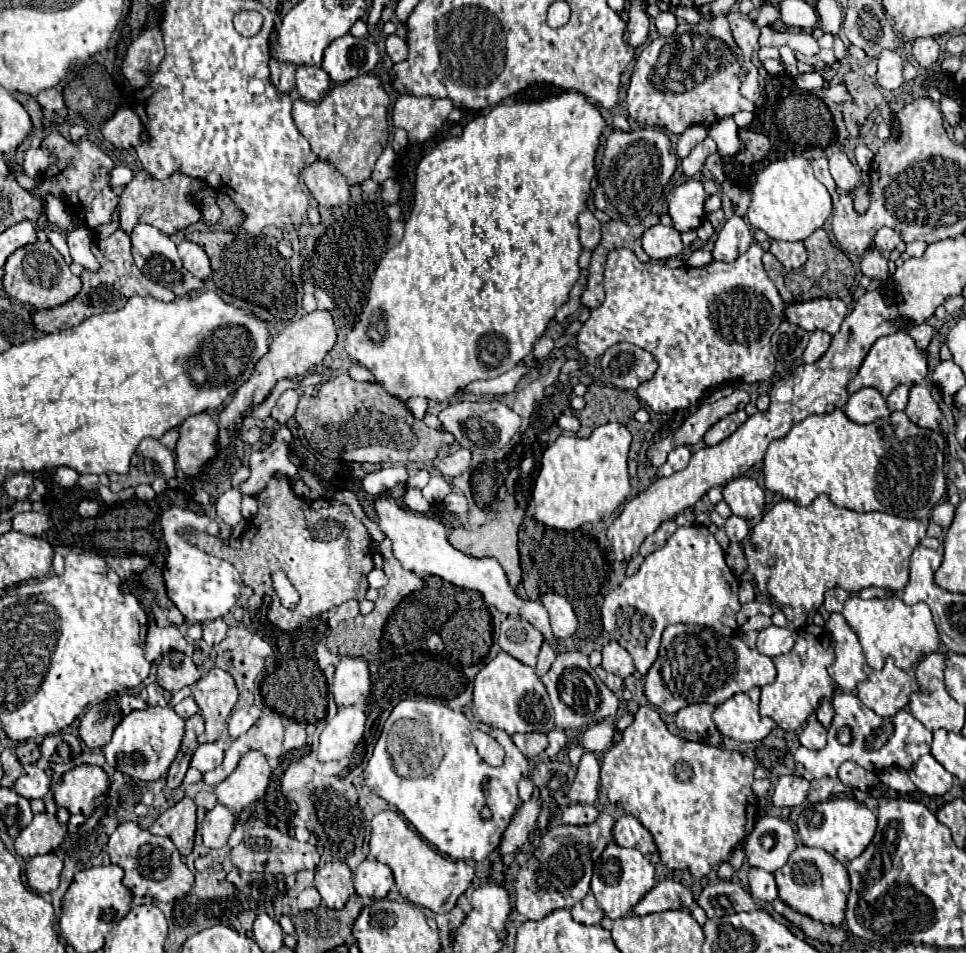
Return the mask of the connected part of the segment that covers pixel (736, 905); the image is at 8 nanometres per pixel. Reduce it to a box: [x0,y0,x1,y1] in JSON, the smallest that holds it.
[697,880,757,918]

